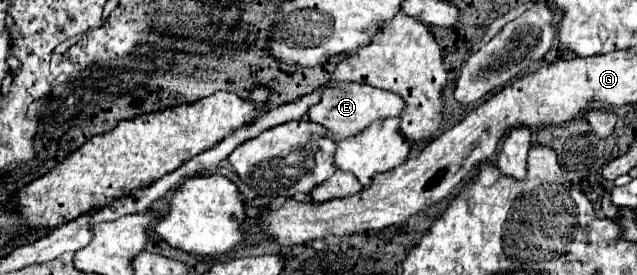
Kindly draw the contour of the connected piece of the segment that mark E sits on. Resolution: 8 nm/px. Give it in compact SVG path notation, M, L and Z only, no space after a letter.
M345 82L345 84L335 84L333 88L327 88L321 96L321 102L311 106L307 110L307 116L311 122L317 122L321 126L325 126L329 132L327 136L333 140L345 140L349 136L357 136L357 132L363 132L365 128L369 128L369 124L377 122L377 120L385 120L391 116L399 116L399 112L405 108L405 100L401 100L401 96L387 92L387 90L379 90L373 88L369 84L355 84L355 82Z

